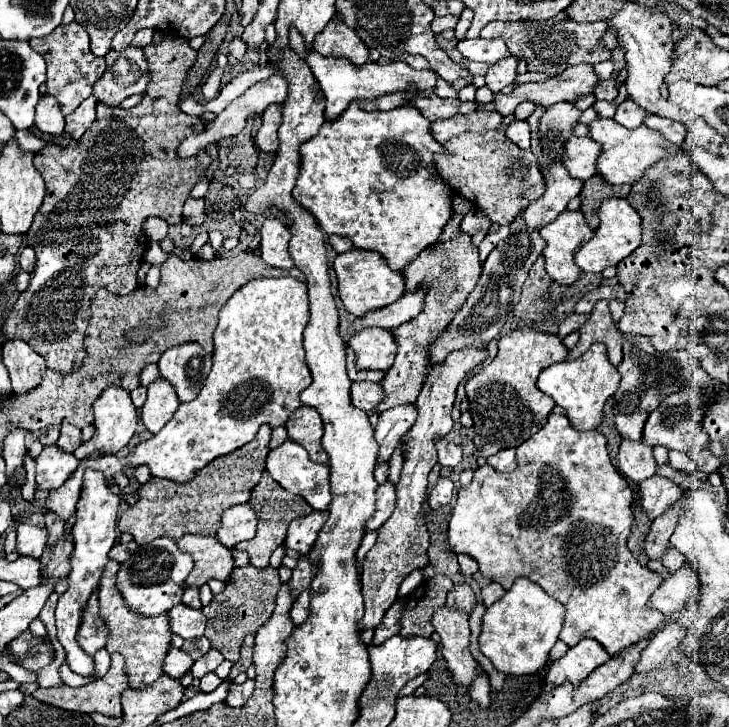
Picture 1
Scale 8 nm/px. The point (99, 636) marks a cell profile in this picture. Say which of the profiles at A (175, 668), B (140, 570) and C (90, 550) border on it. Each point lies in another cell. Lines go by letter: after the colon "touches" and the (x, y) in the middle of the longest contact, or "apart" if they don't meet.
A: apart
B: apart
C: touches (81, 623)

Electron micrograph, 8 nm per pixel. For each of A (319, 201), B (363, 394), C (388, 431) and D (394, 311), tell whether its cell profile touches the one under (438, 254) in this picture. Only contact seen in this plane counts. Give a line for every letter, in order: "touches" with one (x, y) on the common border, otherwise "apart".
A: touches (418, 255)
B: touches (382, 398)
C: touches (397, 406)
D: touches (422, 304)

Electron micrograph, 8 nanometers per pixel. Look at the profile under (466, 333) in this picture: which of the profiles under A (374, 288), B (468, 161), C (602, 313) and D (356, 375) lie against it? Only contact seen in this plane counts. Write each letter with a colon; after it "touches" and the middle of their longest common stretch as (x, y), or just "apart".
A: apart
B: touches (514, 218)
C: apart
D: apart

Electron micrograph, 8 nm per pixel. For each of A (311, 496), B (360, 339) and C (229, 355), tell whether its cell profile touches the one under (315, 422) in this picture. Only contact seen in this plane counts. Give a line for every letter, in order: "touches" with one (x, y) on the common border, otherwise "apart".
A: touches (307, 452)
B: apart
C: touches (291, 413)

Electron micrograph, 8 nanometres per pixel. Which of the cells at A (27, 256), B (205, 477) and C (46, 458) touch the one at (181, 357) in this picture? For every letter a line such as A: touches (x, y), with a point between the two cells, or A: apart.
A: apart
B: apart
C: apart

